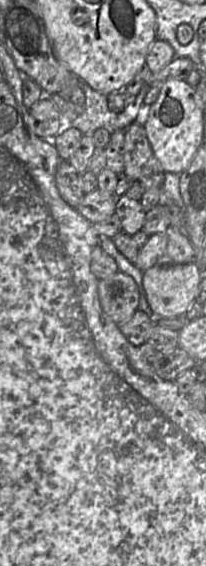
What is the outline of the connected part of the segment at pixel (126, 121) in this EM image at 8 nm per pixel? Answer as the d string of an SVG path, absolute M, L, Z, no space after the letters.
M80 81L85 94L84 111L71 123L83 135L92 136L98 128L105 128L111 134L116 130L126 130L135 122L144 98L150 89L143 84L139 93L127 99L127 105L121 112L113 112L108 108L107 96L95 91L88 84Z

